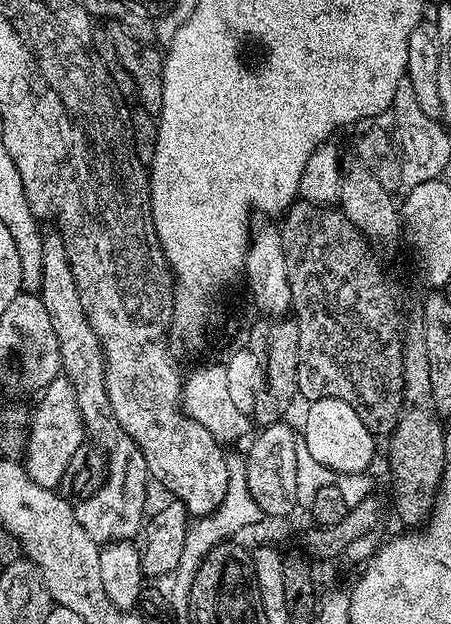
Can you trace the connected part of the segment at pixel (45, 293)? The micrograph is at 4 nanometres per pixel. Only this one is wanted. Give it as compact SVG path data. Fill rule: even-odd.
M58 232L43 235L41 268L41 284L37 293L45 304L45 312L49 312L49 320L53 320L53 332L57 332L62 377L67 378L69 384L73 384L73 392L77 392L77 408L81 412L84 431L107 457L104 482L89 497L80 499L74 505L77 522L100 546L109 542L130 541L142 531L148 513L149 475L145 456L133 436L129 436L129 432L117 424L117 416L113 416L113 404L109 404L109 392L105 390L103 349L97 340L97 332L93 332L85 316L85 308L81 308L81 296L77 296L77 284L69 268L69 256Z

